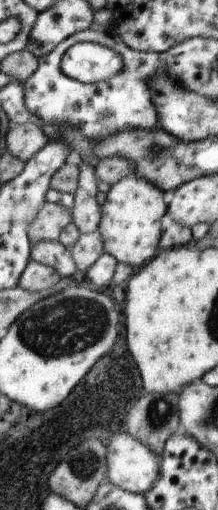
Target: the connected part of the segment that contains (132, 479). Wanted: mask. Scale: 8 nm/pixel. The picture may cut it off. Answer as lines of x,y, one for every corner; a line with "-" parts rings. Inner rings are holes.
125,431
112,434
105,445
105,480
134,493
155,486
162,464
155,451

